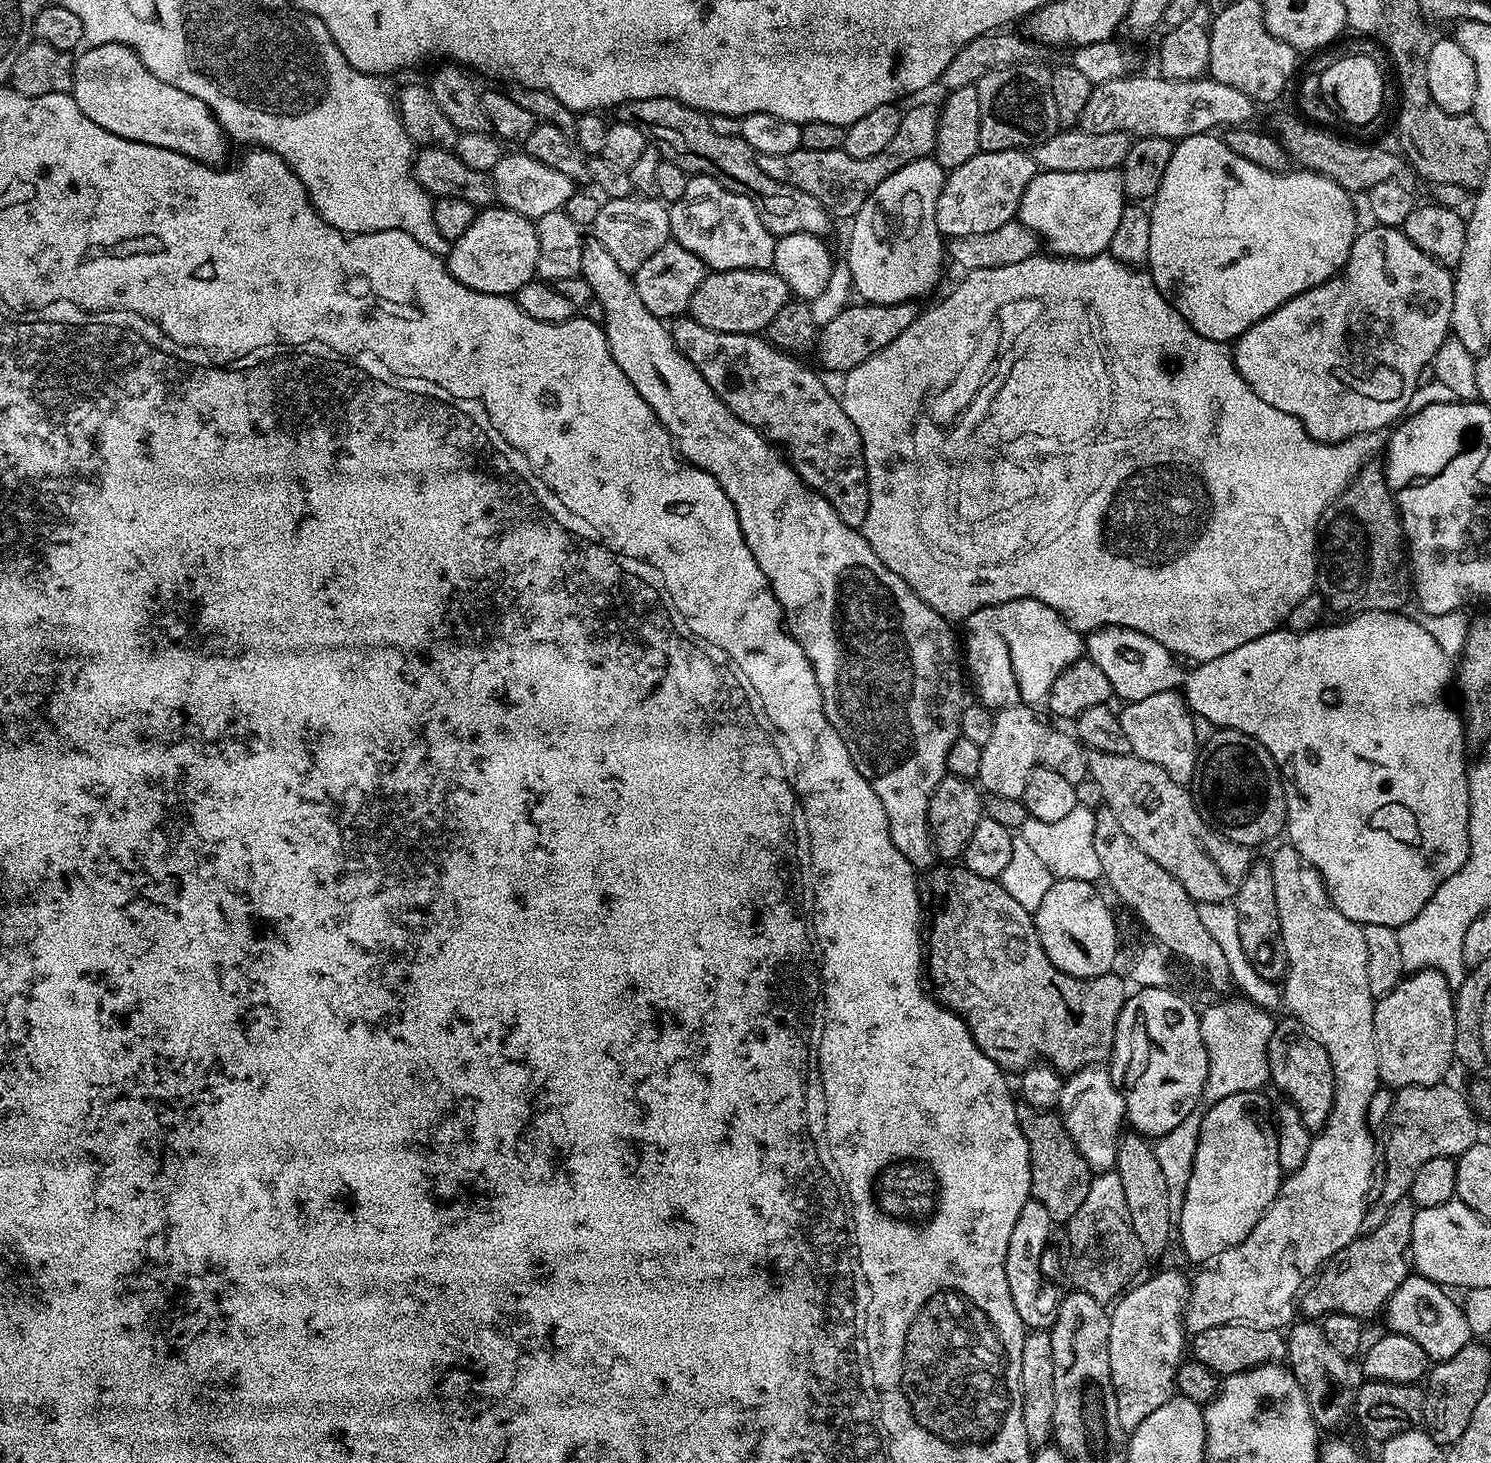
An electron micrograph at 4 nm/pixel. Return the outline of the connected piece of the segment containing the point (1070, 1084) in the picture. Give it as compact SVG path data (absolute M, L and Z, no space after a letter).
M1104 1066L1079 1068L1063 1081L1058 1114L1066 1126L1066 1134L1074 1142L1078 1154L1086 1160L1093 1173L1111 1172L1118 1158L1118 1146L1125 1127L1124 1099L1112 1081L1111 1071Z

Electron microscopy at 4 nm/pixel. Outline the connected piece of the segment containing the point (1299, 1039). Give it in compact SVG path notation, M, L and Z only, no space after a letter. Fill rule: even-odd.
M1295 1018L1275 1021L1268 1043L1268 1074L1271 1083L1281 1092L1287 1103L1298 1106L1302 1120L1313 1134L1324 1127L1330 1118L1332 1103L1336 1097L1336 1083L1332 1063L1326 1050L1305 1030Z

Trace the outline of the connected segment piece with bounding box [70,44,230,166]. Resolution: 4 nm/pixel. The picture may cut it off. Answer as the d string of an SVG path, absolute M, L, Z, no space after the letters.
M94 44L85 47L76 58L76 65L70 68L73 78L70 95L90 122L98 122L102 130L110 130L118 138L174 150L203 164L220 166L227 161L224 159L230 140L210 106L194 98L194 94L154 78L133 48L124 44Z

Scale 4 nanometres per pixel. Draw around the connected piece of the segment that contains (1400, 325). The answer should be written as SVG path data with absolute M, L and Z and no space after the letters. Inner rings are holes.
M1371 226L1365 230L1357 231L1356 241L1352 243L1352 249L1348 255L1348 260L1343 268L1326 282L1322 282L1316 288L1306 290L1290 302L1278 306L1266 318L1254 322L1250 330L1246 330L1237 338L1232 348L1232 361L1236 364L1238 374L1246 378L1246 386L1262 398L1269 406L1274 406L1274 410L1282 410L1282 414L1290 414L1302 422L1302 426L1313 438L1321 440L1327 444L1333 444L1339 440L1349 440L1351 436L1357 436L1363 432L1378 432L1395 425L1397 421L1405 415L1407 402L1416 390L1418 374L1421 373L1422 366L1431 364L1435 358L1439 347L1444 340L1450 336L1452 327L1452 311L1454 310L1454 286L1452 285L1453 273L1445 265L1430 258L1399 227L1388 228L1381 226Z

